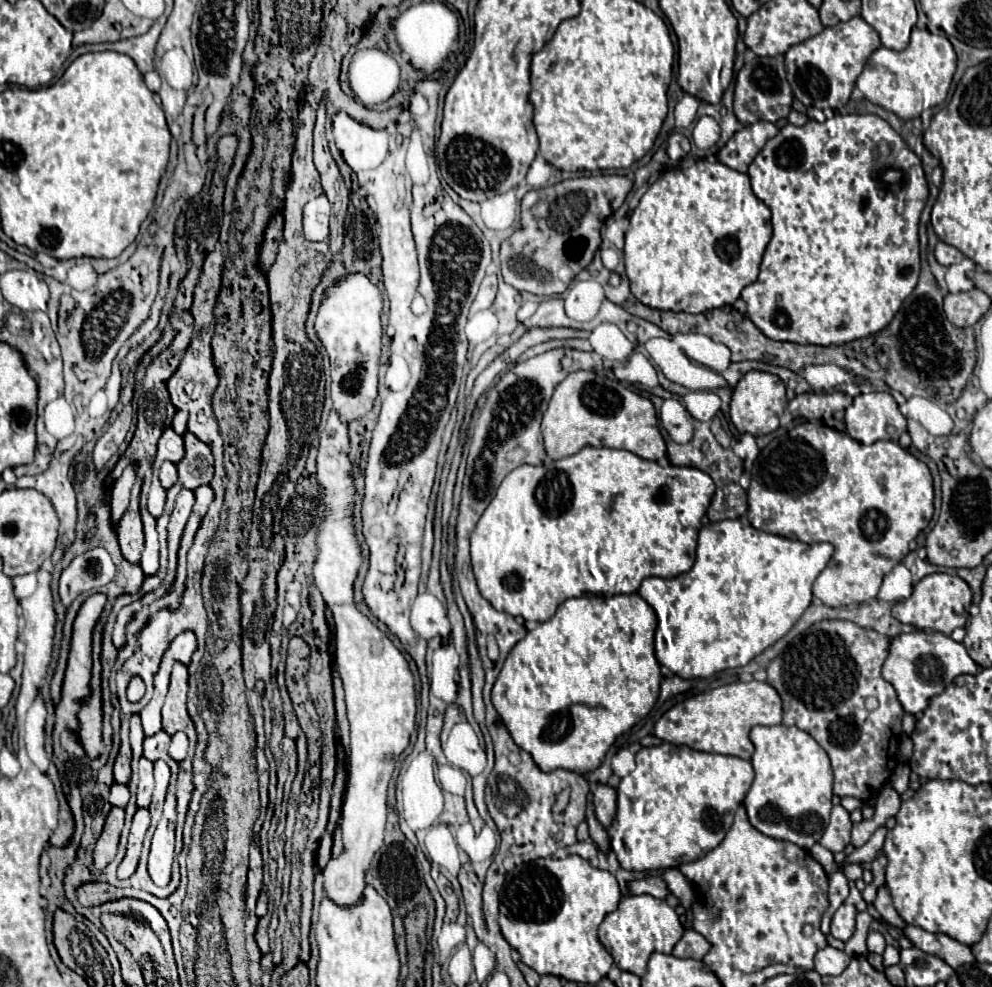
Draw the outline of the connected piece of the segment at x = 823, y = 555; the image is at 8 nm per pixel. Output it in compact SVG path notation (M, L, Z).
M741 519L709 523L699 531L697 559L687 573L673 579L647 577L639 587L639 595L653 607L657 615L657 661L683 679L703 679L731 667L747 665L775 641L787 635L789 629L799 621L799 617L811 605L811 587L831 557L831 543L807 545L759 531Z

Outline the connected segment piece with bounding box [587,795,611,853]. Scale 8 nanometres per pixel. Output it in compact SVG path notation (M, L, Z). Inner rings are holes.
M589 795L589 807L587 807L587 823L589 823L589 835L593 839L593 843L597 845L597 849L601 853L609 853L609 837L607 837L607 831L605 827L595 819L595 813L593 813L593 805L591 805L591 795Z

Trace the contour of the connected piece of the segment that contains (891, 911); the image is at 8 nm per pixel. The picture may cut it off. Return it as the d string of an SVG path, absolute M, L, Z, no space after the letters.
M885 885L878 890L876 901L873 906L880 915L890 924L902 930L906 926L906 922L899 916L893 907L892 900Z

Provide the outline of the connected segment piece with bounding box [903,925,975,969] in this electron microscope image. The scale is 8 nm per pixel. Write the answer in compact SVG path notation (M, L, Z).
M907 925L903 933L911 939L911 943L917 949L921 949L925 953L931 953L931 955L947 961L953 969L957 969L959 965L965 965L965 963L973 963L975 961L971 949L967 945L955 941L949 935L929 933L929 931L923 931L921 927L915 927L915 925Z

